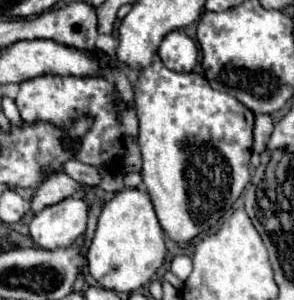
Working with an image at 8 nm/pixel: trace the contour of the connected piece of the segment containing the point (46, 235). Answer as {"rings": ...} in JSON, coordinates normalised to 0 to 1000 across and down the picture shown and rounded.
{"rings":[[[224,660],[136,700],[102,740],[102,787],[129,827],[190,833],[252,813],[293,773],[299,680],[272,660]]]}

